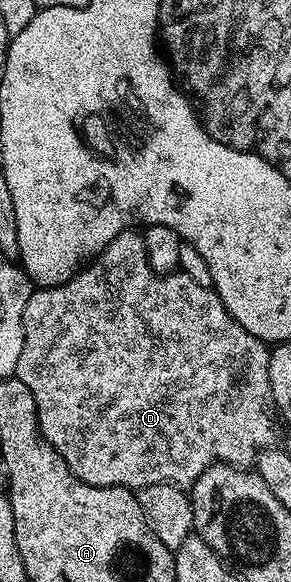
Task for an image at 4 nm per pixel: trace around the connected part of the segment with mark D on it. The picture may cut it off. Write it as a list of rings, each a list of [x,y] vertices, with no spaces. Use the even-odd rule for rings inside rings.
[[[131,229],[112,237],[112,241],[108,241],[108,245],[93,262],[83,267],[68,282],[55,287],[38,287],[31,290],[28,305],[24,305],[24,349],[20,349],[16,377],[24,381],[24,385],[28,385],[28,393],[32,393],[32,401],[36,401],[38,428],[42,430],[42,436],[50,442],[52,449],[56,449],[56,453],[60,453],[70,472],[80,481],[97,487],[146,487],[137,492],[138,504],[141,505],[144,517],[150,522],[156,537],[159,537],[166,548],[175,551],[184,541],[184,537],[194,531],[194,510],[189,494],[170,483],[179,483],[183,489],[189,488],[200,477],[200,473],[204,473],[204,469],[216,462],[249,468],[260,452],[275,442],[275,416],[272,414],[268,377],[270,352],[271,348],[267,344],[252,337],[252,333],[248,333],[248,329],[244,329],[244,325],[240,325],[240,321],[236,321],[232,313],[228,313],[228,309],[213,289],[196,285],[192,277],[181,273],[156,274],[148,261],[141,234]]]

